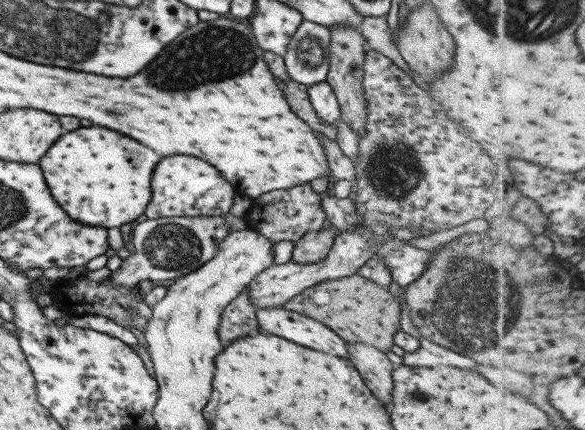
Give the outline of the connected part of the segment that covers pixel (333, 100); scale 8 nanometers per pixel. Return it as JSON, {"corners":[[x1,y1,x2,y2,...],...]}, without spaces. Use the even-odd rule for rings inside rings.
{"corners":[[322,81,304,89,305,101,309,102,323,123,341,119,340,106,332,87]]}

